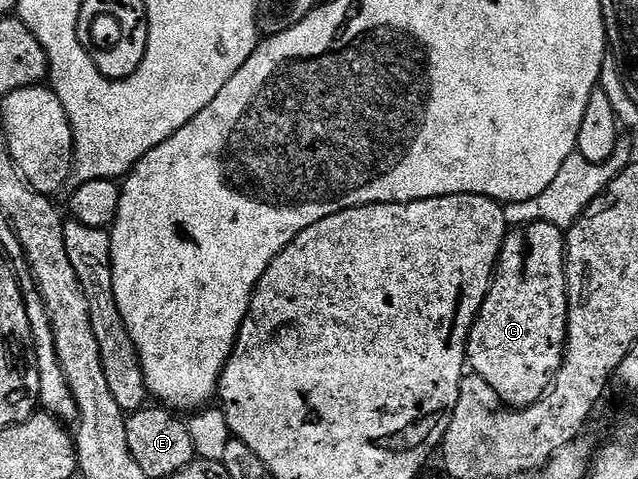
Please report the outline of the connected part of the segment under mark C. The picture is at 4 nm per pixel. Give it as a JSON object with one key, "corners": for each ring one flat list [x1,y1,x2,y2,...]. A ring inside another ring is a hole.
{"corners":[[525,223,522,227,509,230,500,250,500,261,496,265,492,287,488,291,488,296,484,298,484,304,481,305,480,312,476,314,476,320,472,323,472,328,468,334,466,363,471,374,486,381,486,385,490,385,490,389,494,389,494,393,498,393,498,397,506,407,519,409,537,403,543,395,548,394,548,388,556,382,558,369,564,363,564,343,568,339,568,286,564,272,564,237,565,232,561,228,549,223]]}

